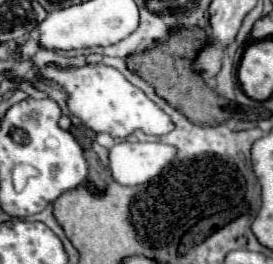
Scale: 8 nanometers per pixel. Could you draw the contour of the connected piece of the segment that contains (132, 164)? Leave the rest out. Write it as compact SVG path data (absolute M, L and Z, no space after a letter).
M119 142L109 150L109 172L123 186L149 182L175 158L175 148L161 142Z

